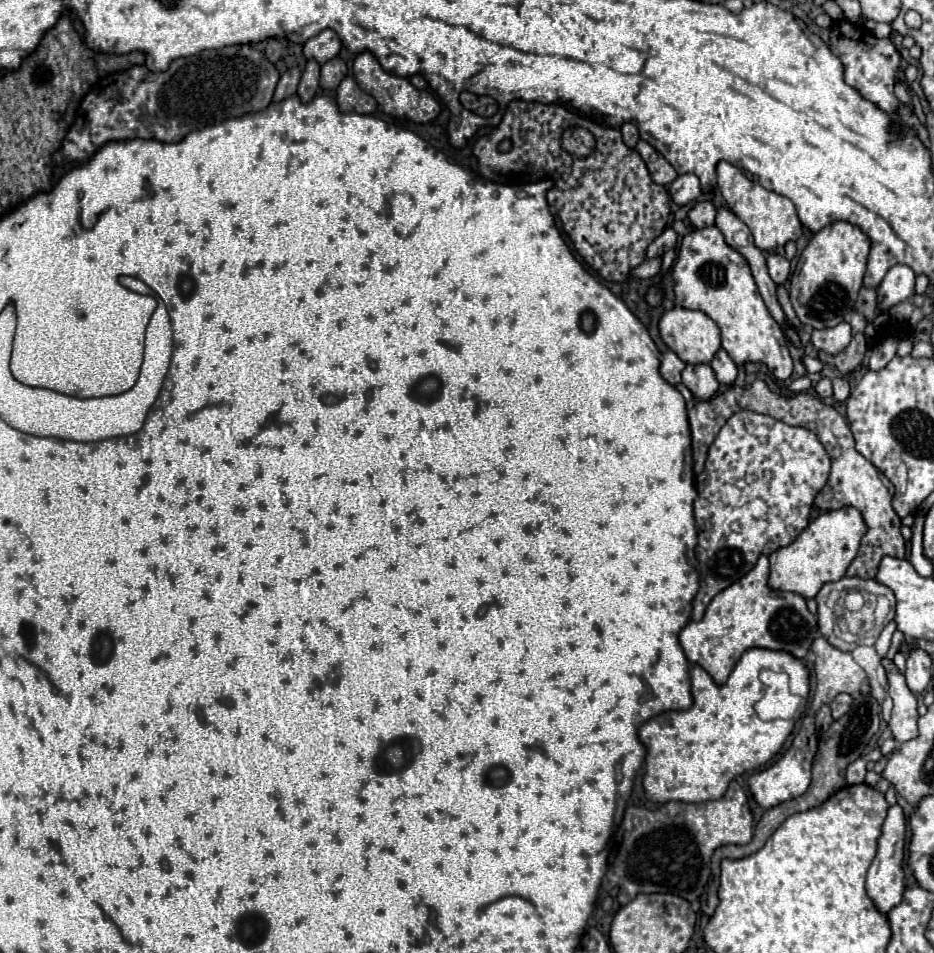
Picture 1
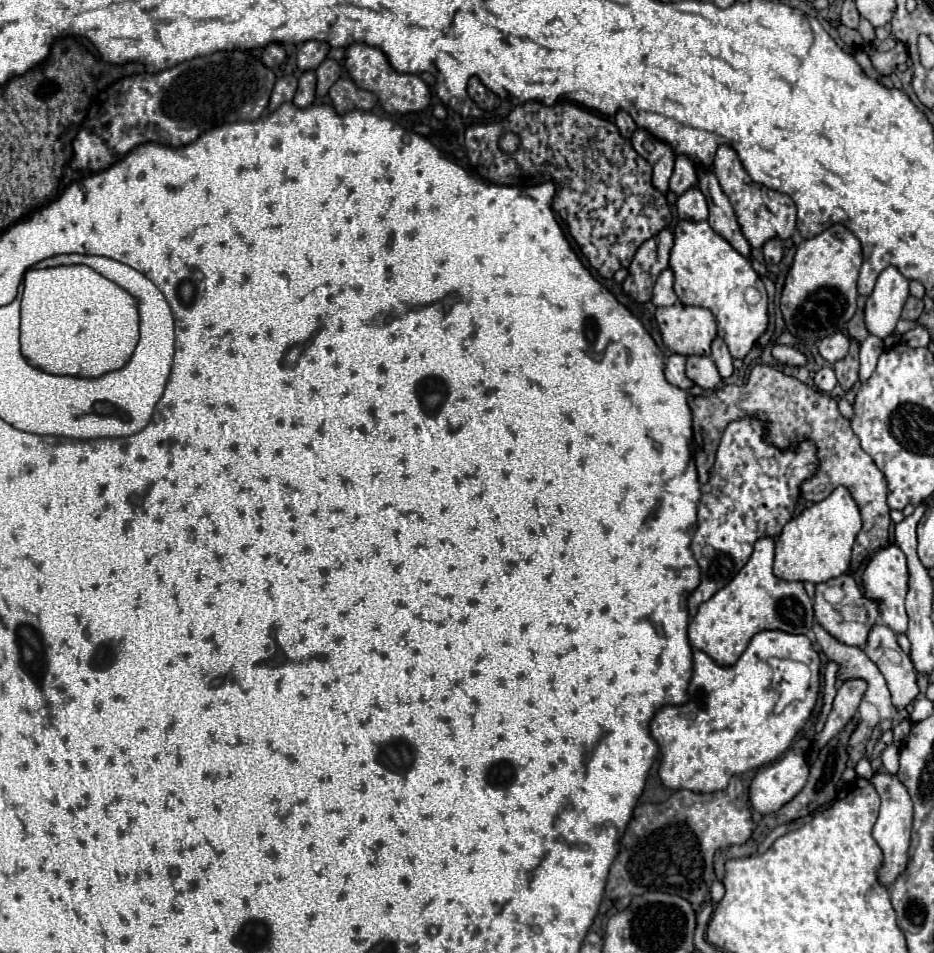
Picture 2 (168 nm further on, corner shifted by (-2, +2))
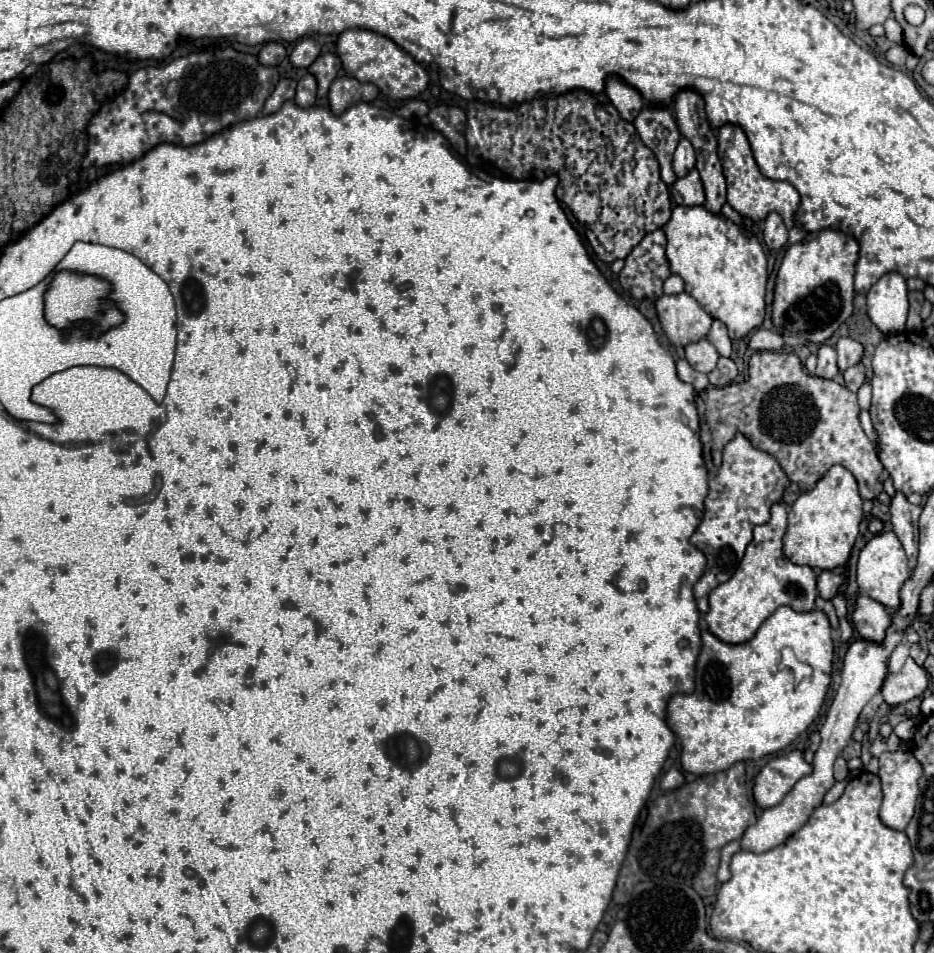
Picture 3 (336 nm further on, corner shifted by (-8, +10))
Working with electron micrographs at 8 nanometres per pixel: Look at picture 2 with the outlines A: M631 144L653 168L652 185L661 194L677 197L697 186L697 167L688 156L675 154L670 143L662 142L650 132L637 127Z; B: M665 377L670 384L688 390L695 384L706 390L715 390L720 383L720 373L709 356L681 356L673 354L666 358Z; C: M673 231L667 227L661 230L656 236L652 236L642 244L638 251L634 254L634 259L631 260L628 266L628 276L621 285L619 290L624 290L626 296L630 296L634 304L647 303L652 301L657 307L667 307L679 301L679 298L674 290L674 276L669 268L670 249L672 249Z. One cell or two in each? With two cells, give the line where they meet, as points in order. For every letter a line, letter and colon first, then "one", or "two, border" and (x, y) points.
A: two, border (676, 154), (672, 173), (668, 180), (668, 192), (670, 194)
B: two, border (686, 357), (684, 373), (694, 384)
C: two, border (668, 267), (655, 279), (651, 300)

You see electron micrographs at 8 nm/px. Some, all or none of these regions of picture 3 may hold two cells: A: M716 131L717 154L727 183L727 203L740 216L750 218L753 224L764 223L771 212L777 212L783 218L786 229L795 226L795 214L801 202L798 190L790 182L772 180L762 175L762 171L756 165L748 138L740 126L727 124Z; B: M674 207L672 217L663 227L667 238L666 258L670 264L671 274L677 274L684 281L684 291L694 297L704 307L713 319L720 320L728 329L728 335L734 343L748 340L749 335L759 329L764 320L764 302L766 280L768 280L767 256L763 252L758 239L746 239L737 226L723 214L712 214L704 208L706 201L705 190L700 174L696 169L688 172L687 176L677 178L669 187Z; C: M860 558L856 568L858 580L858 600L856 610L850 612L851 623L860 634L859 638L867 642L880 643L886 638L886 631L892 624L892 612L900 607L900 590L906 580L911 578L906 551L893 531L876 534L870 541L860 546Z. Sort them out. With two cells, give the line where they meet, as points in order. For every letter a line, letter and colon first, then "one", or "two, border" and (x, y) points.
A: one
B: two, border (674, 205), (688, 205), (702, 206)
C: two, border (858, 594), (868, 595), (879, 601), (891, 612)

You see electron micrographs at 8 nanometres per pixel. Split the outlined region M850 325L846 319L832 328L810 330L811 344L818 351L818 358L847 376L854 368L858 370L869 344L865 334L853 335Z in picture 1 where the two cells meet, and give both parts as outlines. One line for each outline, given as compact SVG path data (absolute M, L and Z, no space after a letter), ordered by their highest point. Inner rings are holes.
M846 319L832 328L811 329L811 344L817 351L839 354L851 342L853 333L850 325Z
M857 333L852 335L851 342L839 354L828 354L819 350L818 358L825 364L835 366L840 373L848 376L854 368L856 371L860 367L863 358L865 358L864 354L867 352L868 344L867 336Z

